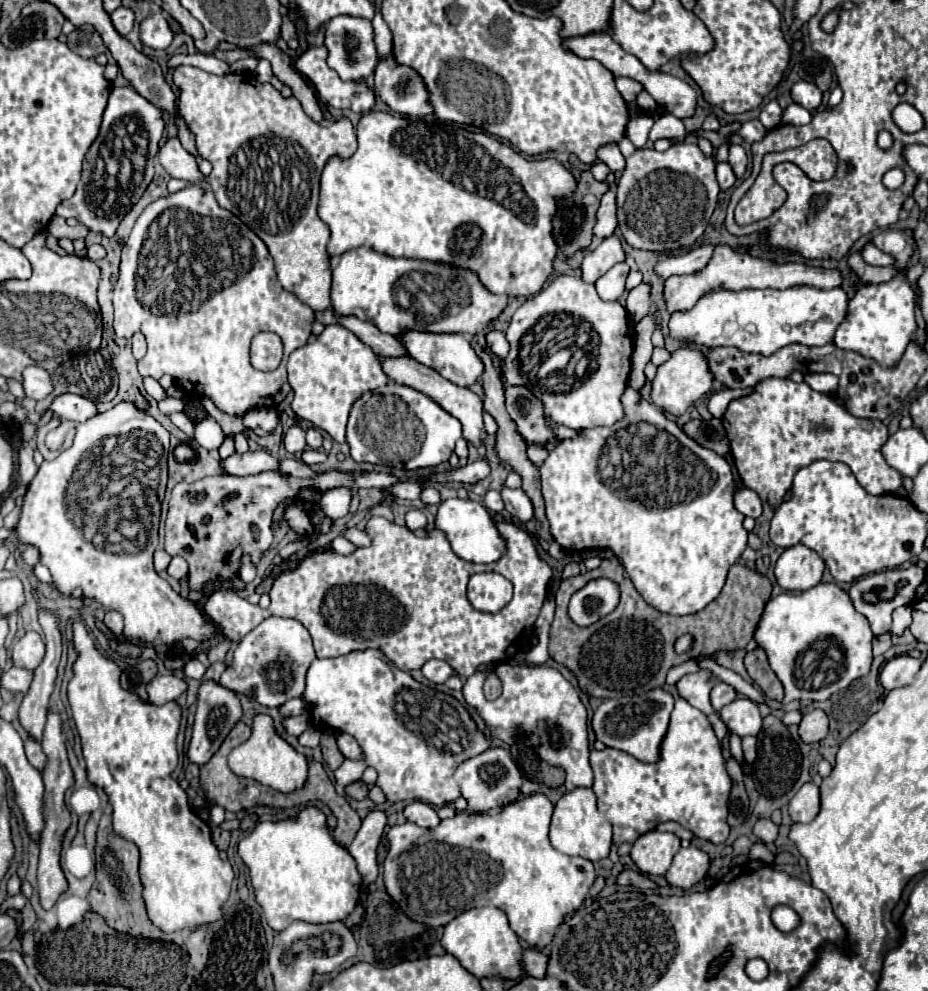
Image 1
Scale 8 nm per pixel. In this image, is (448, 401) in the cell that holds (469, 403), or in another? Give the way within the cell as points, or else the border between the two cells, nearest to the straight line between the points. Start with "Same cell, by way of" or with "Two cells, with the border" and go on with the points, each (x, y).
Same cell, by way of (451, 398)

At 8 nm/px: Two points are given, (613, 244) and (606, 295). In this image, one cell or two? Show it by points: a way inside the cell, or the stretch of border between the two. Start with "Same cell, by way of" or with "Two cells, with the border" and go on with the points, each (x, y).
Two cells, with the border (595, 284), (597, 282), (597, 279), (605, 275), (605, 273), (607, 273), (607, 271), (609, 271), (609, 269), (613, 267), (613, 265), (625, 262)

